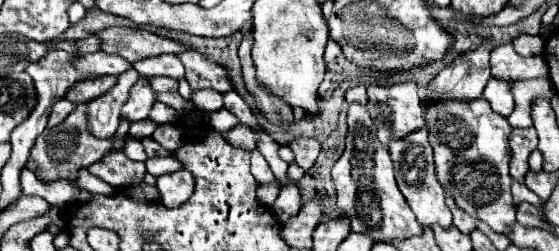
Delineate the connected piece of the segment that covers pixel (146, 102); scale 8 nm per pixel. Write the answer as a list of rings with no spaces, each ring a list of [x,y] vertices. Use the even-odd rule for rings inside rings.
[[[140,78],[132,88],[130,88],[130,96],[126,100],[126,104],[122,106],[120,118],[128,120],[128,122],[136,122],[136,120],[146,120],[152,104],[156,102],[156,94],[154,90],[148,86],[146,78]]]

